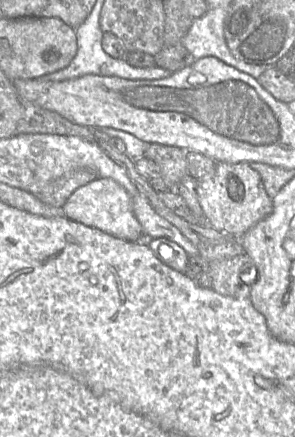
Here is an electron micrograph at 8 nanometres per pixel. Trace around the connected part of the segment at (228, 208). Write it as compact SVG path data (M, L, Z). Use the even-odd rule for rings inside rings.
M217 163L215 174L207 180L198 180L196 192L204 213L203 223L234 238L240 238L273 211L272 199L267 195L257 171L248 163Z

